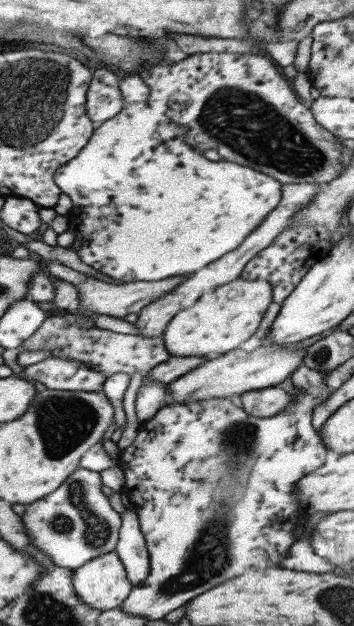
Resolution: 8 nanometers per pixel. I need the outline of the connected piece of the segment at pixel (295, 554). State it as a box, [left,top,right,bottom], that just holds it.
[281,540,333,573]

